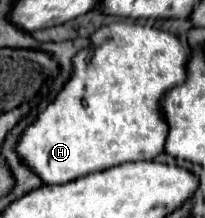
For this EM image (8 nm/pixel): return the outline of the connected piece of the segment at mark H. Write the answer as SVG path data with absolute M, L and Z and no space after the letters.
M112 22L98 28L90 36L90 44L72 58L70 80L36 120L24 128L16 144L20 160L44 184L64 184L124 162L156 158L164 152L164 140L168 134L168 124L160 112L160 100L166 90L186 80L186 62L188 46L180 36L132 22Z

